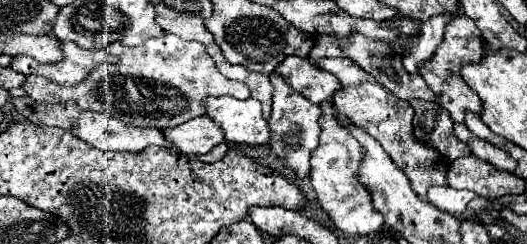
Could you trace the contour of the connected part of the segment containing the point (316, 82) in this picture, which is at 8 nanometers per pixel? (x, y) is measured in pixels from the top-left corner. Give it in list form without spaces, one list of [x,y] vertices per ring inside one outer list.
[[[286,58],[274,72],[278,72],[288,82],[288,86],[292,86],[292,90],[298,90],[314,104],[332,102],[332,96],[340,86],[334,74],[314,66],[314,62],[308,58]]]

